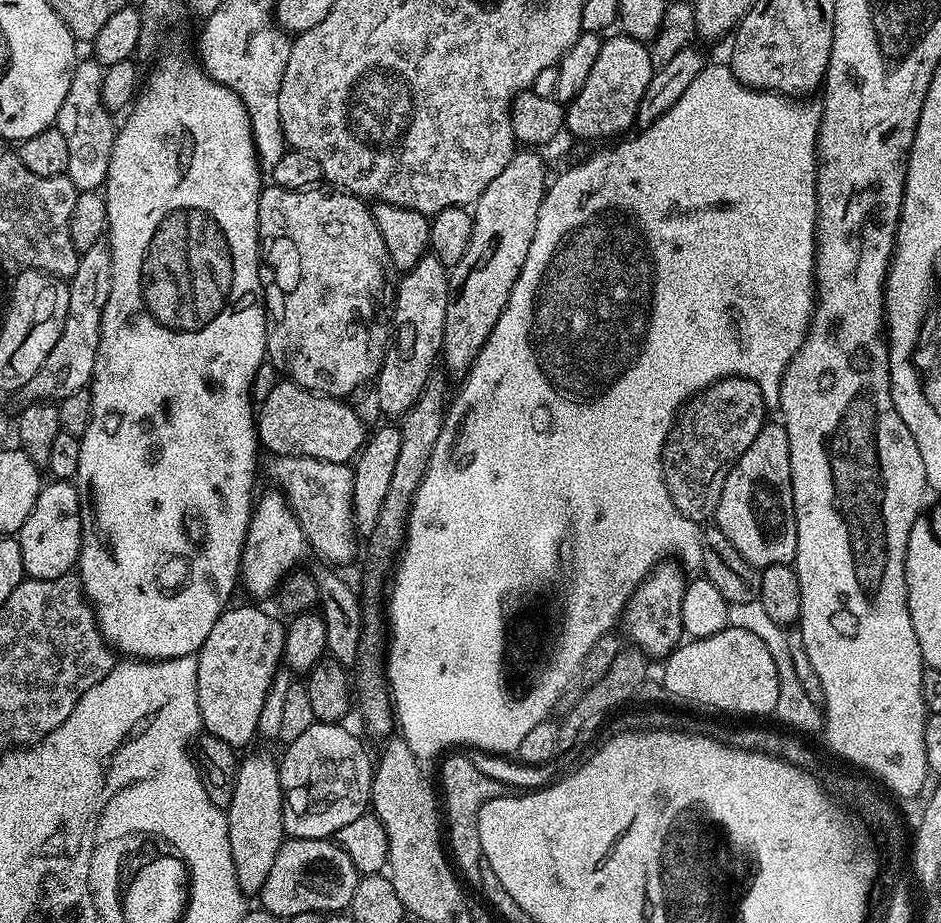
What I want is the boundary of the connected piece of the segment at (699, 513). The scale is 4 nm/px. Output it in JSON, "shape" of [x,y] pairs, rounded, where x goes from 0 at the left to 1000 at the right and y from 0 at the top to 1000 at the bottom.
{"shape":[[[787,407],[762,412],[747,423],[743,432],[738,451],[724,450],[710,469],[706,481],[706,521],[724,557],[747,566],[760,560],[772,514],[776,514],[778,504],[812,464],[814,439],[803,415]]]}

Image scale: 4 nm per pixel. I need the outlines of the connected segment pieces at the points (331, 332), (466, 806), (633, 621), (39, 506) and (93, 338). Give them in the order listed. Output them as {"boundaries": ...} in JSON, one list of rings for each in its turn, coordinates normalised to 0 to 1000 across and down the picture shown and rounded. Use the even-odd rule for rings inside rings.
{"boundaries":[[[[285,202],[276,209],[276,218],[274,219],[274,254],[276,255],[276,311],[281,319],[281,336],[283,346],[281,352],[283,353],[283,362],[285,363],[285,380],[283,382],[284,389],[289,392],[295,404],[308,410],[309,415],[327,420],[332,425],[338,425],[341,429],[355,429],[358,431],[370,431],[377,420],[383,420],[387,415],[394,413],[402,404],[408,391],[408,385],[411,384],[414,376],[414,308],[412,312],[412,303],[420,304],[423,296],[414,284],[414,275],[410,275],[410,267],[406,262],[406,254],[402,254],[402,245],[395,235],[394,224],[384,213],[374,211],[373,208],[365,206],[349,206],[353,208],[343,208],[343,203],[337,202],[334,204],[325,204],[322,208],[309,208],[303,204],[294,204],[292,202]]],[[[475,819],[467,824],[468,854],[465,849],[465,858],[470,863],[470,888],[474,894],[474,914],[488,948],[502,959],[503,956],[512,953],[510,949],[514,922],[508,908],[508,882],[516,869],[530,862],[545,861],[546,855],[536,849],[530,840],[522,841],[521,837],[513,836],[497,819]]],[[[702,609],[690,620],[681,633],[676,635],[672,647],[661,664],[662,688],[675,701],[684,707],[685,712],[701,711],[709,713],[718,705],[727,689],[725,678],[725,644],[729,632],[729,620],[722,610]]],[[[71,520],[48,523],[36,544],[36,553],[32,553],[32,561],[28,561],[19,577],[27,625],[52,628],[73,623],[85,606],[86,583],[85,535],[80,523]]],[[[107,262],[96,267],[85,278],[83,293],[71,304],[72,310],[72,343],[66,353],[66,362],[53,379],[49,392],[28,414],[23,421],[24,432],[30,436],[49,433],[63,436],[74,427],[94,420],[98,415],[102,380],[106,369],[108,353],[108,336],[113,332],[113,323],[117,323],[117,306],[119,304],[119,285],[114,263]]]]}

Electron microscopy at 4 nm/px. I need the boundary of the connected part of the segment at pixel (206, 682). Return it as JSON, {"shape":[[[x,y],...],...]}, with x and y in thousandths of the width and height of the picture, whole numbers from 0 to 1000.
{"shape":[[[243,658],[232,670],[232,674],[227,674],[227,683],[223,683],[208,711],[210,769],[216,792],[220,796],[236,800],[236,804],[252,813],[262,811],[262,806],[268,801],[273,801],[274,774],[278,774],[278,761],[283,761],[283,748],[287,745],[289,732],[300,719],[302,683],[301,675],[296,676],[287,664],[279,663],[276,659]]]}

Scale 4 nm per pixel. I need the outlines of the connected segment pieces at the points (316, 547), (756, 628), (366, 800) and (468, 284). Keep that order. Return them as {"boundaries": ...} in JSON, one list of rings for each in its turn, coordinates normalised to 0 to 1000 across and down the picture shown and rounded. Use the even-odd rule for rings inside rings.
{"boundaries":[[[[293,494],[290,499],[285,516],[310,549],[310,556],[327,580],[330,597],[335,601],[337,598],[349,613],[372,610],[378,602],[380,586],[378,567],[374,564],[374,507],[370,503],[356,503],[328,494]]],[[[798,650],[793,653],[782,653],[774,658],[775,677],[782,681],[797,683],[798,686],[806,688],[813,697],[818,711],[823,714],[824,725],[827,726],[827,759],[823,769],[825,778],[840,787],[838,790],[852,794],[870,794],[875,790],[875,772],[861,755],[858,754],[854,744],[848,736],[844,716],[837,701],[836,684],[820,670],[811,660],[810,654],[804,650]]],[[[334,783],[329,791],[325,791],[325,795],[312,800],[312,804],[301,811],[302,823],[300,819],[296,824],[298,854],[302,858],[302,899],[307,907],[316,910],[353,908],[359,899],[363,899],[363,895],[376,891],[376,886],[392,879],[397,828],[393,819],[391,823],[391,815],[387,811],[386,804],[366,788],[365,783]]],[[[573,164],[545,165],[533,189],[516,202],[501,231],[503,252],[498,267],[490,282],[478,290],[470,394],[486,410],[502,398],[516,366],[521,366],[533,336],[538,336],[546,306],[550,306],[550,297],[555,297],[559,275],[563,275],[563,262],[567,262],[567,249],[572,245],[572,228],[580,207],[578,173],[570,165]]]]}

